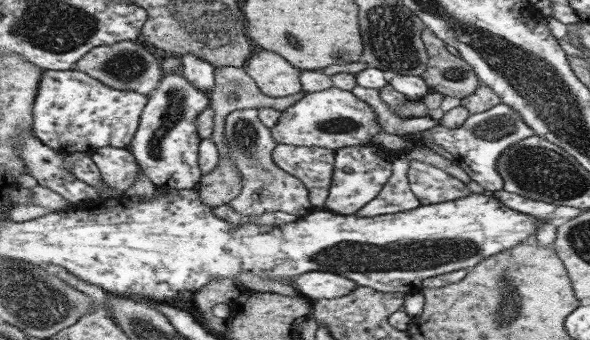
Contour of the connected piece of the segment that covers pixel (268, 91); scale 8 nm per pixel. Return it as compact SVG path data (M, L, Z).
M259 49L249 56L243 68L266 96L285 97L302 90L300 69L275 52Z

